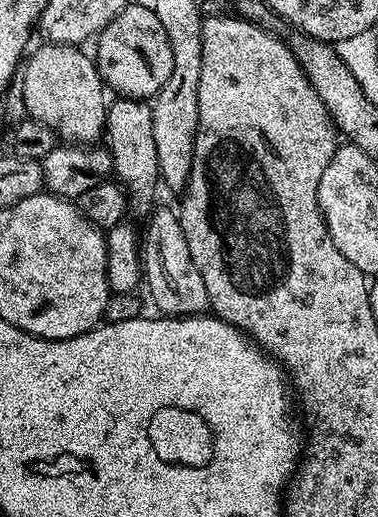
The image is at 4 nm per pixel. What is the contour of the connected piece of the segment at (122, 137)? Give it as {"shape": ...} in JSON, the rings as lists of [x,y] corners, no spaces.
{"shape":[[[114,98],[109,101],[106,110],[106,130],[104,133],[105,147],[110,150],[112,158],[113,179],[121,184],[128,201],[131,213],[145,217],[155,207],[154,187],[159,187],[160,177],[158,174],[158,163],[156,162],[156,137],[152,135],[152,107],[145,100],[128,100],[125,98]]]}

